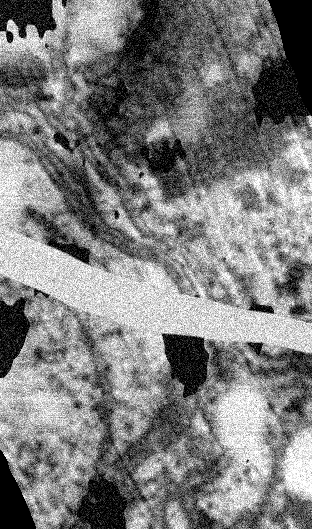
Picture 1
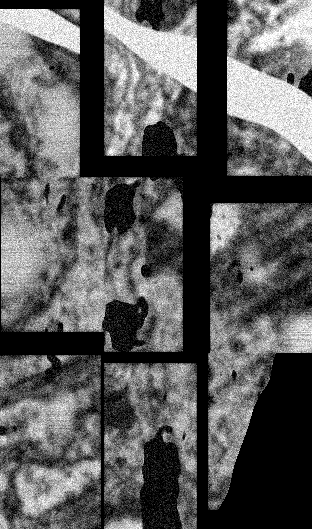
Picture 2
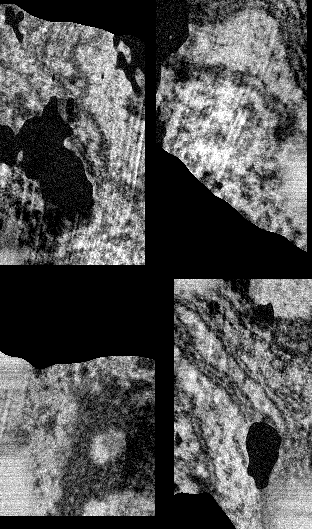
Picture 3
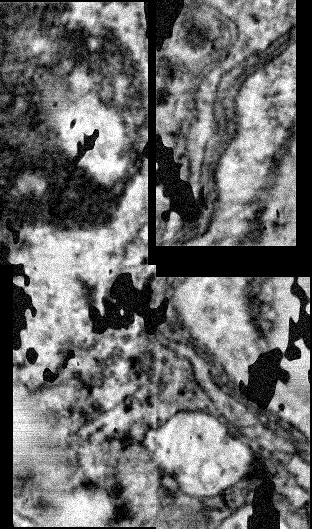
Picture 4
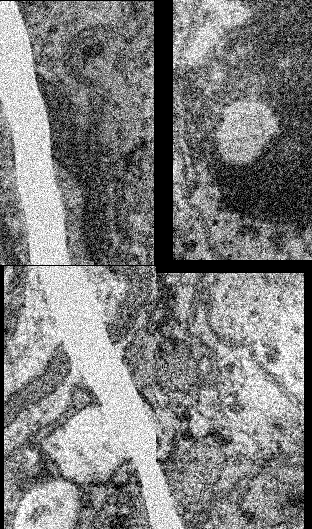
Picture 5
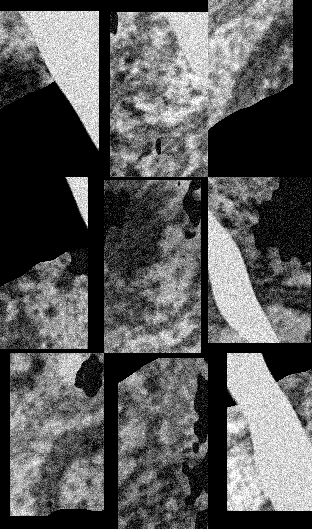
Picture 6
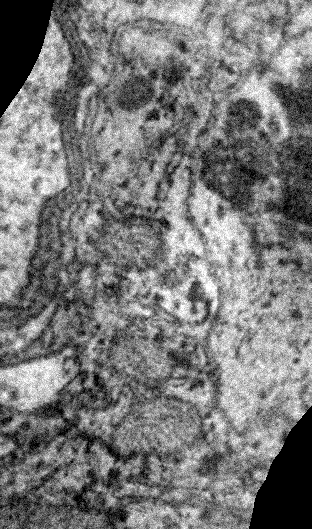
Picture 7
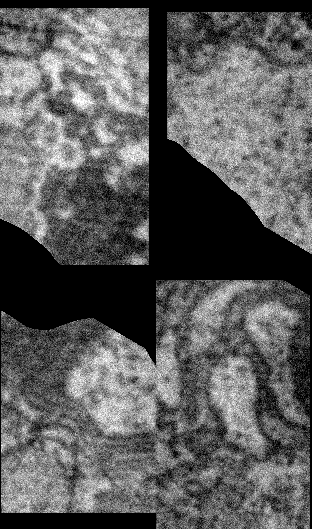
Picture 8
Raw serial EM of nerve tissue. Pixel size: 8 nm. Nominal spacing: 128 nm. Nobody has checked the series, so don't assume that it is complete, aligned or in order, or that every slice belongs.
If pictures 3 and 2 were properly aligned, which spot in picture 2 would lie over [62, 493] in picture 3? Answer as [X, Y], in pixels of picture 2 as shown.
[172, 270]

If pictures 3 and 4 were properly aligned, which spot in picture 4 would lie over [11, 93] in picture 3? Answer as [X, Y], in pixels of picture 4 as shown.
[72, 463]

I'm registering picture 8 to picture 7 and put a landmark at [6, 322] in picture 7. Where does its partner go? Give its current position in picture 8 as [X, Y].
[283, 384]

